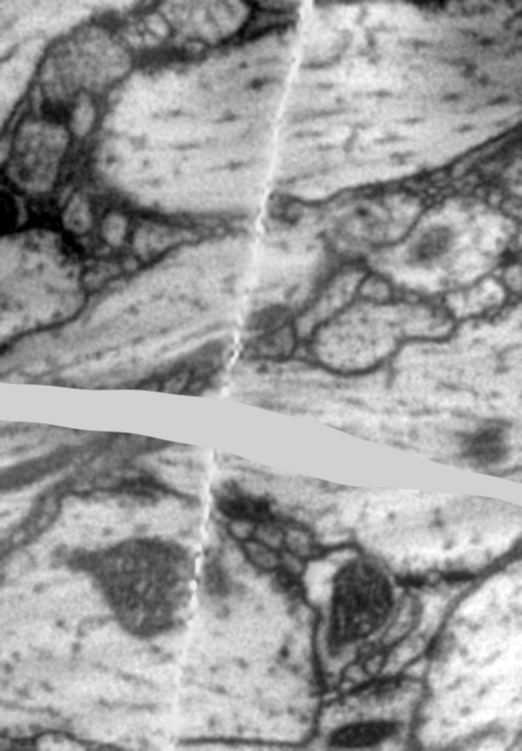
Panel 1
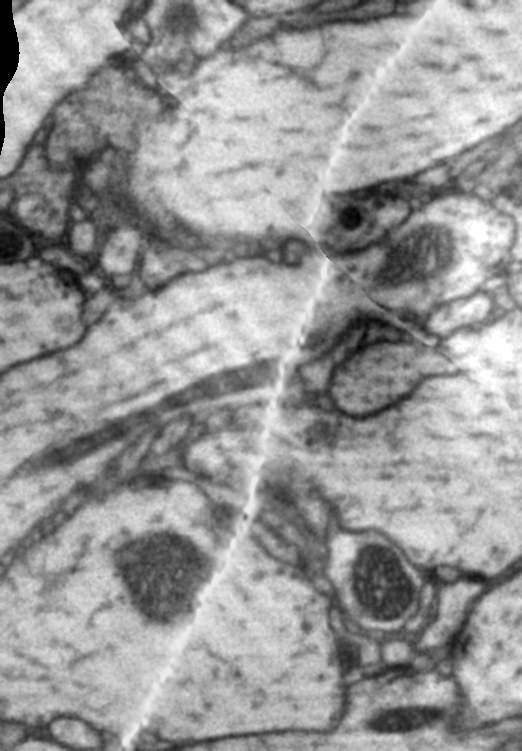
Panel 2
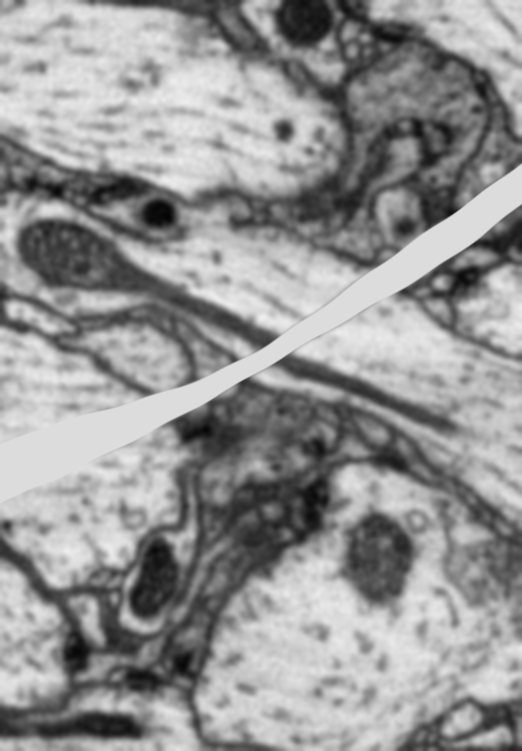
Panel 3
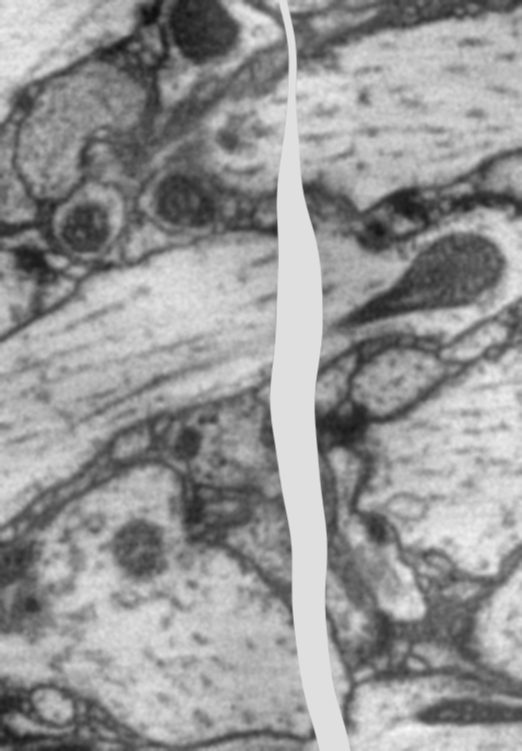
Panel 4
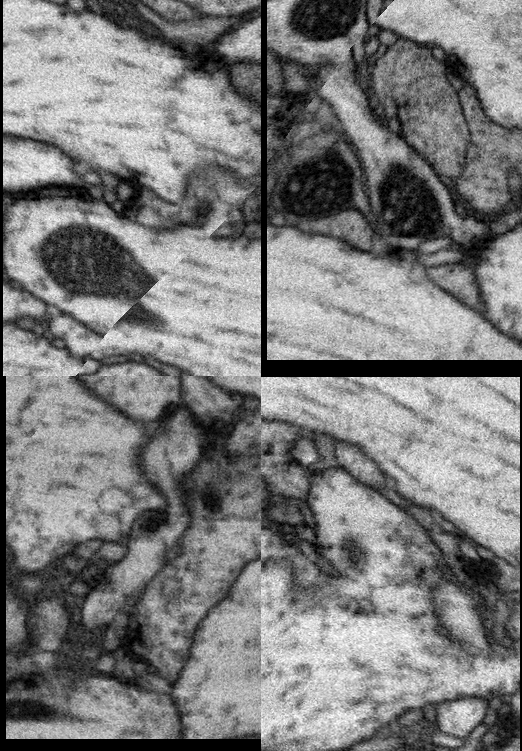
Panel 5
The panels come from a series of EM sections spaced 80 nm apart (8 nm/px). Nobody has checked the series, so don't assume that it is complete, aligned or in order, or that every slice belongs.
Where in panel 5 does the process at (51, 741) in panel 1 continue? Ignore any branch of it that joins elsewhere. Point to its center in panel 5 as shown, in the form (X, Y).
(456, 718)

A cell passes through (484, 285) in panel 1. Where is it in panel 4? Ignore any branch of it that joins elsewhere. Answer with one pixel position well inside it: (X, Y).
(474, 345)

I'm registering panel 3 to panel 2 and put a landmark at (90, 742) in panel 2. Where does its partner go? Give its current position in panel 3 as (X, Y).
(447, 735)

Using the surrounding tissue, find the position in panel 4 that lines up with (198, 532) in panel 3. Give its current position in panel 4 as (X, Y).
(332, 529)

